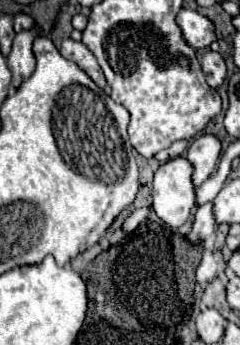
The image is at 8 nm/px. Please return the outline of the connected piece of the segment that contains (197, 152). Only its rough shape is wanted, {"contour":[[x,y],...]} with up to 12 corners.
{"contour":[[203,134],[189,144],[187,160],[199,186],[217,170],[221,140]]}

